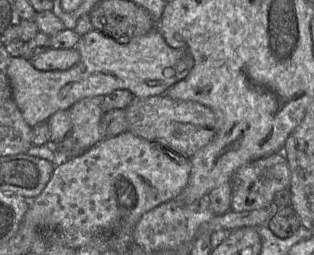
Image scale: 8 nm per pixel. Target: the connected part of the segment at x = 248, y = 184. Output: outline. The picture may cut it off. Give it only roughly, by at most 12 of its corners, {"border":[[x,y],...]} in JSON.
{"border":[[284,149],[240,167],[231,210],[274,206],[289,188]]}

